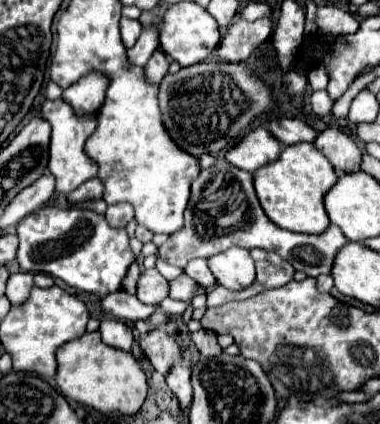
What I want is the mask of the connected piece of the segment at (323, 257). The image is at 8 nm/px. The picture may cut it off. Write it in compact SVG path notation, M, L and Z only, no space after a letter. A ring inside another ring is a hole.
M218 159L210 169L204 169L192 183L192 195L184 211L184 227L168 237L160 247L160 257L170 265L184 269L188 261L196 257L212 257L224 249L236 245L246 249L268 249L282 255L292 263L296 271L304 271L310 277L330 273L336 253L348 243L340 227L330 225L322 235L302 235L276 227L262 211L254 185L252 173L228 165L226 159Z

